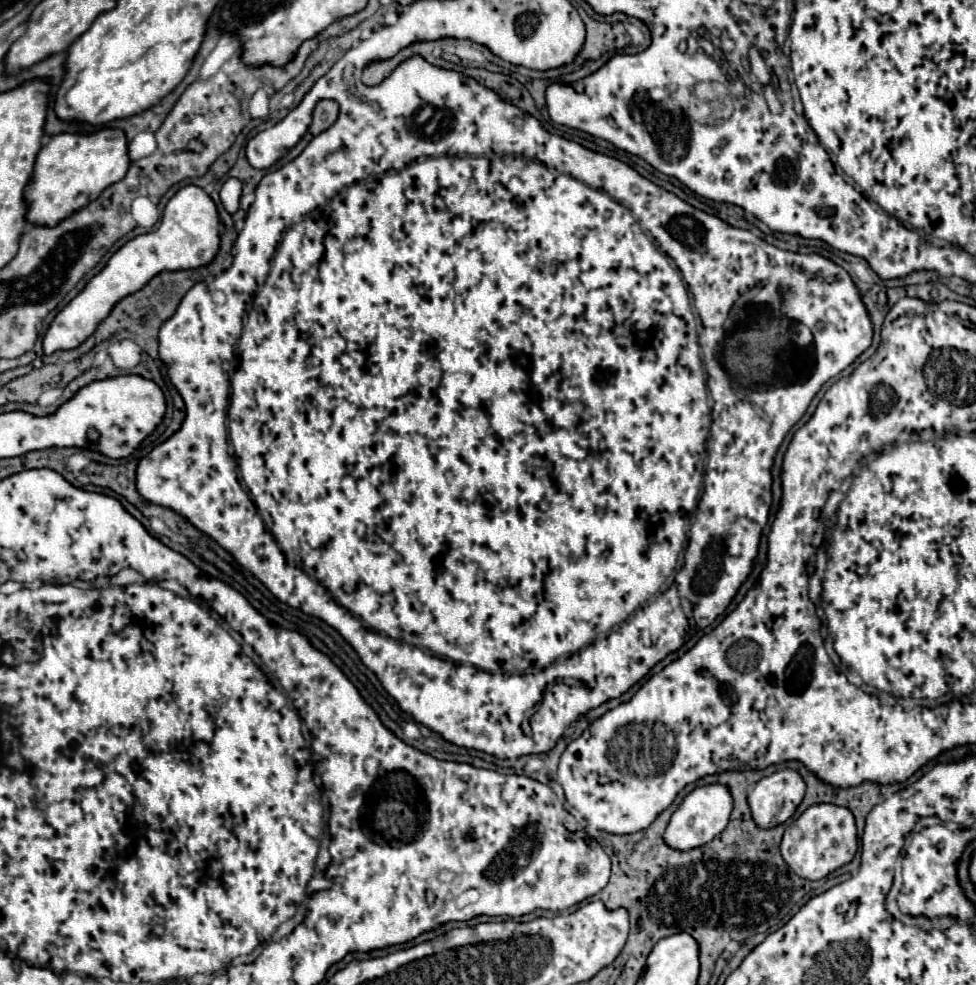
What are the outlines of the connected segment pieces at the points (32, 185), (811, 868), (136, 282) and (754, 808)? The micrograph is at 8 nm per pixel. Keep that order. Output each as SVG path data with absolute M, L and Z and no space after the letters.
M101 129L87 137L71 133L51 137L37 153L31 181L25 187L25 219L33 225L57 227L63 219L95 201L109 185L121 181L129 165L127 139L119 129Z
M811 805L797 821L793 821L783 835L781 855L785 863L803 879L819 881L831 871L847 865L857 853L857 827L849 809L839 805Z
M197 185L181 187L165 205L161 225L155 231L137 235L135 239L127 241L109 259L105 269L89 279L85 289L65 309L59 311L43 337L45 355L79 347L87 337L95 333L97 325L111 313L117 301L145 287L145 283L157 273L209 265L219 251L219 241L219 215L213 199Z
M781 769L763 777L747 797L753 821L761 829L785 823L799 807L803 793L805 783L793 769Z

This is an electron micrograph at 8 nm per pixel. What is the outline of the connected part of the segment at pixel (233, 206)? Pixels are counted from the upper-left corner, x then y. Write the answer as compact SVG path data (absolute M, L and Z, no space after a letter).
M229 179L223 189L221 189L221 201L223 201L223 207L229 211L229 213L235 213L239 209L239 197L241 197L241 183L237 179Z

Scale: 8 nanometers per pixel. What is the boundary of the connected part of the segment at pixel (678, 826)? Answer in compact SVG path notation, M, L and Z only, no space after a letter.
M723 785L697 787L683 799L683 803L671 815L671 821L663 835L665 845L675 851L689 851L689 849L709 843L713 837L717 837L727 827L731 809L733 809L733 799L731 799L731 793L727 793L727 787Z

